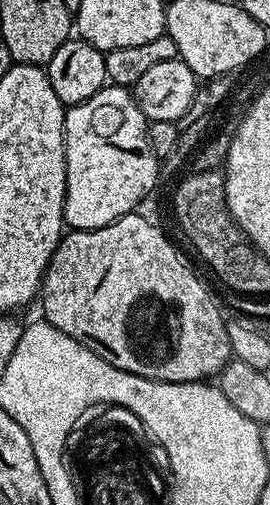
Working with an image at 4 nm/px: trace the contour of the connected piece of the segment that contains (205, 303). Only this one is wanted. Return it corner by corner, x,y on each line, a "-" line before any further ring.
133,212
123,214
118,220
114,220
102,228
69,229
61,237
58,248
44,273
44,281
38,295
39,301
41,303
44,301
43,317
54,328
66,332
66,336
74,336
74,340
78,340
86,348
90,348
90,352
102,356
102,360
114,364
114,368
134,372
134,376
146,376
155,382
203,382
215,379
233,357
230,340
227,338
226,318
220,315
220,310
216,307
211,292
204,287
203,280
184,263
184,258
176,251
175,244
156,226
158,225
155,221
143,219
142,216

